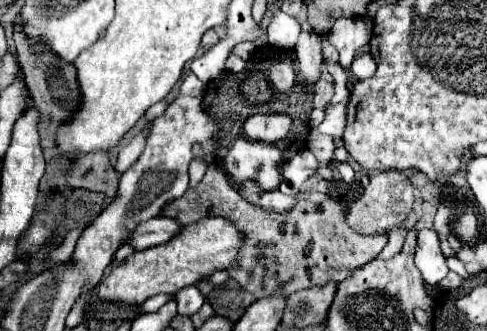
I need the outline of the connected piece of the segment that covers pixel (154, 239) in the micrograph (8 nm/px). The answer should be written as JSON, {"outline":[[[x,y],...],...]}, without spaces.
{"outline":[[[159,215],[149,221],[139,223],[137,229],[131,233],[129,243],[135,249],[149,249],[149,247],[155,247],[155,245],[161,245],[161,243],[173,239],[173,235],[177,235],[181,229],[183,227],[175,219]]]}

